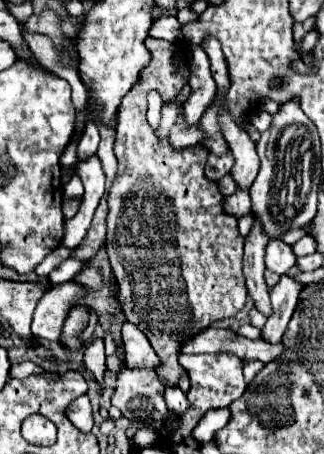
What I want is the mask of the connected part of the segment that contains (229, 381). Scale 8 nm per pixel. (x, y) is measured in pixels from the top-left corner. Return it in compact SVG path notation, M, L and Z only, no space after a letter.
M179 354L179 364L185 368L191 380L191 388L185 394L189 400L189 408L185 414L179 416L179 424L175 426L173 432L191 432L201 416L207 410L213 408L227 408L233 400L237 400L245 392L245 380L243 380L243 360L235 354Z

